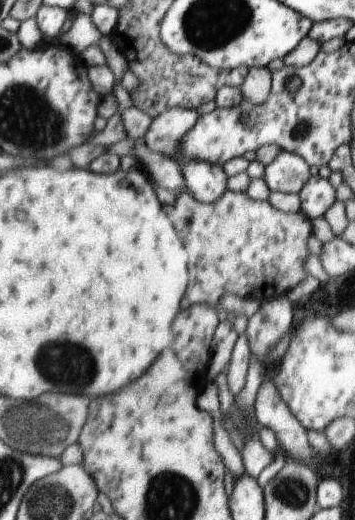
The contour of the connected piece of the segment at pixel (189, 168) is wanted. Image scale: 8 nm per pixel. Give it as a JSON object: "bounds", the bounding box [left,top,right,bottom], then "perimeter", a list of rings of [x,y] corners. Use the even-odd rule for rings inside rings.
{"bounds":[180,159,228,203],"perimeter":[[[195,159],[195,161],[181,163],[180,170],[187,192],[199,203],[213,203],[213,201],[217,201],[221,197],[221,193],[224,193],[227,188],[228,175],[224,172],[222,165],[211,165],[207,161]]]}

